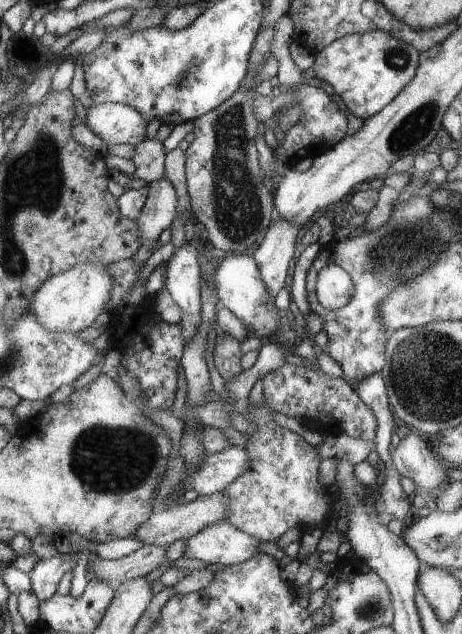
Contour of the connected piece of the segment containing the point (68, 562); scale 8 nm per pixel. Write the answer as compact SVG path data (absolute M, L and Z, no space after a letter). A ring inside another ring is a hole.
M53 556L46 560L39 560L29 573L31 591L40 602L48 600L56 594L60 581L67 571L72 571L77 565L79 556L64 558Z

